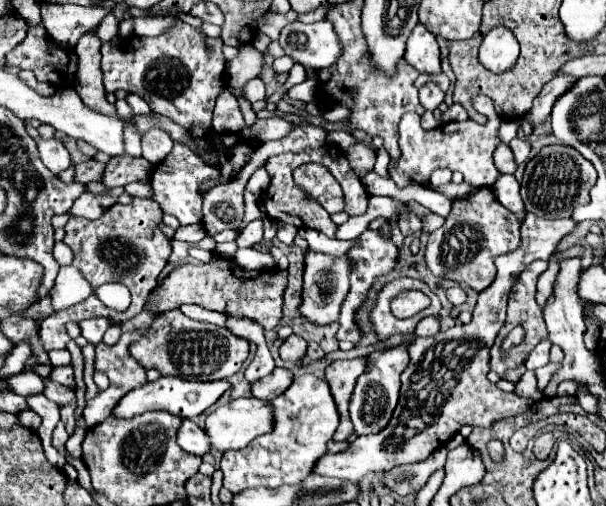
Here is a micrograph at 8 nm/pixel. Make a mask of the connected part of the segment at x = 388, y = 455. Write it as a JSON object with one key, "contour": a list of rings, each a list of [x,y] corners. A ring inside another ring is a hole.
{"contour":[[[526,212],[520,228],[522,242],[514,252],[496,258],[496,280],[480,292],[472,322],[452,326],[444,332],[440,330],[438,334],[428,338],[414,338],[408,344],[410,362],[402,374],[400,402],[390,424],[376,436],[370,434],[356,438],[344,452],[324,454],[324,458],[316,462],[314,474],[358,482],[368,472],[386,472],[394,466],[412,464],[428,458],[428,454],[444,446],[466,424],[490,428],[502,418],[524,414],[534,404],[534,400],[504,392],[486,378],[490,370],[490,348],[498,330],[504,326],[508,294],[524,266],[534,260],[548,262],[548,258],[556,250],[556,244],[574,228],[576,222],[572,218],[538,218],[532,212]],[[408,428],[416,430],[416,434],[410,438]]]}

